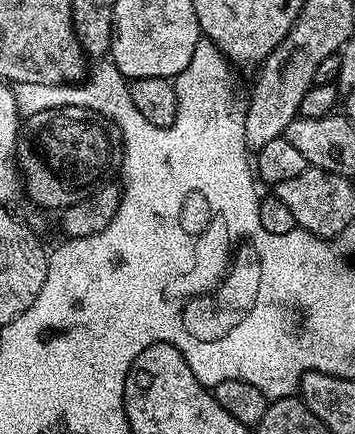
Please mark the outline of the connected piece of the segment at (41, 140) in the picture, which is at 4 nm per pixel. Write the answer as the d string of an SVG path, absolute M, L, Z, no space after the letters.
M50 108L50 112L29 114L23 119L20 137L16 139L16 164L20 168L26 198L44 210L60 212L64 207L80 202L105 181L103 178L111 172L112 166L119 167L121 162L119 133L99 114L86 108Z

